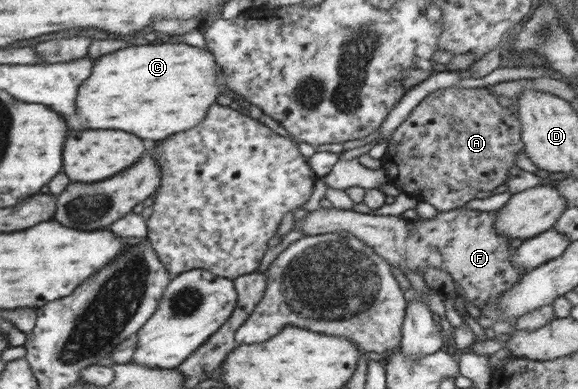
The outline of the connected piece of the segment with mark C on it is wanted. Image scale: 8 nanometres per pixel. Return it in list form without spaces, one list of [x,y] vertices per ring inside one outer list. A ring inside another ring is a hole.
[[[156,42],[154,46],[130,46],[100,56],[94,62],[92,78],[80,86],[80,98],[76,98],[76,106],[80,106],[80,126],[84,130],[124,130],[144,140],[164,140],[170,134],[187,132],[196,126],[204,118],[206,110],[214,105],[216,96],[222,93],[216,82],[216,64],[212,54],[183,43]]]

